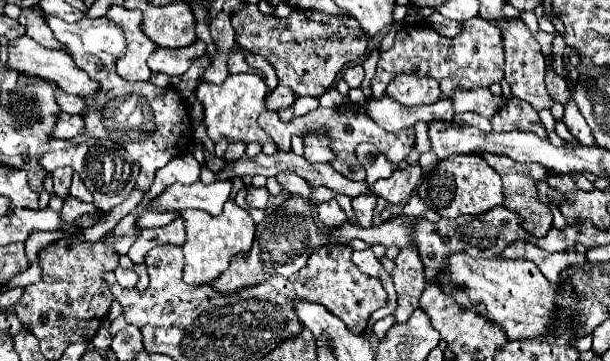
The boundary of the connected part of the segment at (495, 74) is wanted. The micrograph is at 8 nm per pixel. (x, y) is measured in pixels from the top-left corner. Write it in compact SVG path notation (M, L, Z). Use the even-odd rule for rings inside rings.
M480 17L468 19L462 25L468 27L452 39L438 35L428 23L402 25L394 37L394 45L388 51L380 53L376 75L370 85L370 99L384 97L388 83L396 75L434 77L440 83L444 97L452 97L452 91L456 91L456 87L490 87L492 83L500 83L504 79L504 41L500 27Z

